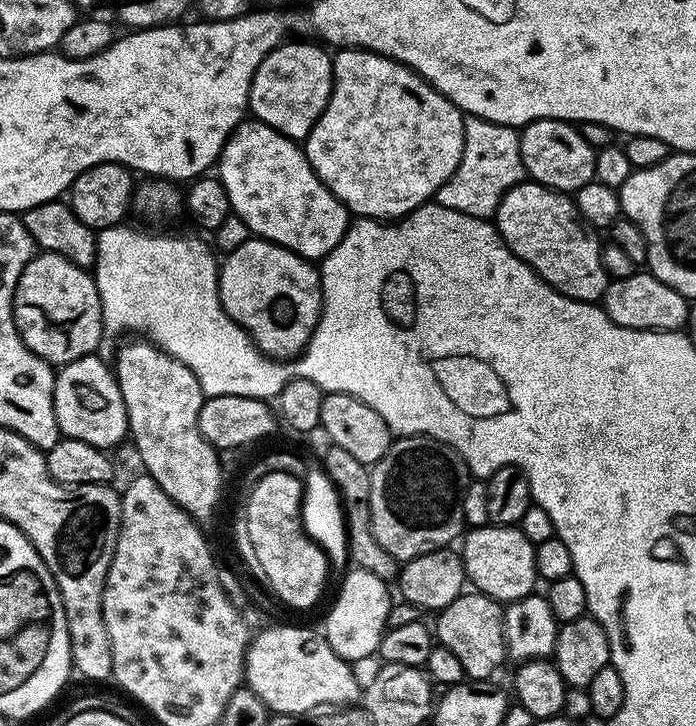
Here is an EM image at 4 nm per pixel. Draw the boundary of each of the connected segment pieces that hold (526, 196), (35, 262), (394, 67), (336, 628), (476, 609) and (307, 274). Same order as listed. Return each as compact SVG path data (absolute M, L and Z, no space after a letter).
M535 182L515 184L502 198L494 223L504 245L563 296L572 300L603 301L610 278L602 266L602 244L596 241L597 233L580 219L571 195Z
M41 251L33 255L32 261L24 267L18 278L12 313L22 342L26 342L28 349L38 354L38 358L53 366L63 366L83 356L93 355L100 340L105 339L102 306L95 279L85 269L70 262L66 257L59 256L57 252Z
M340 48L337 53L332 56L332 93L328 104L318 118L316 125L310 130L307 140L303 141L302 147L308 156L310 166L316 172L316 176L342 201L345 209L353 217L391 222L401 216L407 216L421 204L429 203L435 197L436 191L450 178L450 174L454 174L454 170L462 158L465 113L455 108L424 77L412 71L407 64L400 63L399 60L394 60L390 56L379 56L377 52L369 52L363 48Z
M353 567L351 571L343 573L345 576L340 584L340 593L324 620L322 635L343 660L357 662L377 655L380 639L387 629L387 612L393 601L388 599L389 585L385 580L358 567Z
M475 590L465 591L464 595L454 598L450 606L439 609L440 616L434 623L434 636L438 641L439 647L451 650L462 662L462 670L469 681L488 680L503 664L506 664L506 649L504 646L504 608L501 601L491 600L482 592Z
M248 238L228 257L223 257L220 269L220 301L238 326L248 331L248 336L267 356L274 360L291 361L304 351L320 321L320 274L315 263L296 252L269 240Z

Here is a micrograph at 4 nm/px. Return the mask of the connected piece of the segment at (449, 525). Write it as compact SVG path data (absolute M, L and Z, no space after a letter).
M401 436L393 439L386 454L382 454L377 464L371 465L370 471L370 523L378 546L382 546L386 554L390 554L398 562L403 562L455 545L455 540L457 539L457 543L461 539L466 528L462 502L470 483L470 473L464 465L464 459L450 446L429 436Z

